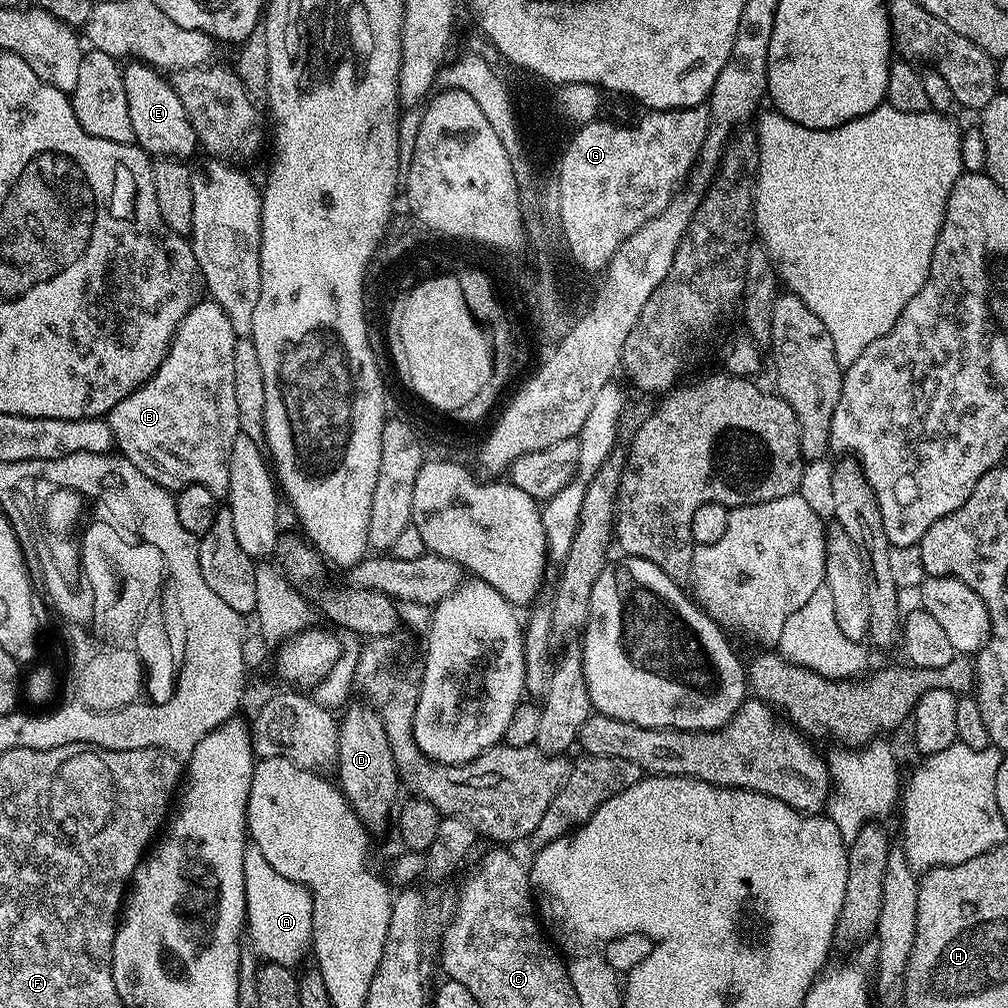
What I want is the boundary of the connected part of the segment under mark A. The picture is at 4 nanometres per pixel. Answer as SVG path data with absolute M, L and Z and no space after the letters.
M251 842L244 845L244 893L246 894L246 932L252 935L251 947L261 961L270 964L286 964L296 966L309 951L312 943L312 894L300 884L290 882L290 878L282 878L274 870L274 866L266 858L262 858L262 850Z

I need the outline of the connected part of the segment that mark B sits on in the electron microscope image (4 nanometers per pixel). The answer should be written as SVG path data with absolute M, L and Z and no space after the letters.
M211 298L201 299L199 304L194 305L185 314L182 322L176 327L176 332L172 336L172 345L168 348L166 358L158 366L158 370L142 387L135 388L130 395L122 398L122 402L118 402L118 406L109 410L106 419L116 439L115 447L118 449L119 455L134 466L138 466L138 470L142 474L146 474L146 478L150 478L156 484L169 490L179 490L191 484L197 484L198 486L206 486L206 490L210 490L210 494L214 494L218 498L227 497L230 486L230 450L234 450L234 442L237 436L241 435L238 426L238 398L234 398L234 346L237 339L230 326L230 318L226 318L222 306L218 306Z

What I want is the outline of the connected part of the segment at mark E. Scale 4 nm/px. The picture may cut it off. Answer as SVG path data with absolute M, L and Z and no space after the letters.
M128 62L123 65L124 85L126 86L126 102L130 106L130 122L134 126L134 141L139 147L143 148L152 158L188 158L192 151L197 151L196 131L190 122L190 118L186 114L186 106L182 106L182 98L178 98L178 94L172 89L171 79L167 75L161 74L152 65L145 62Z

